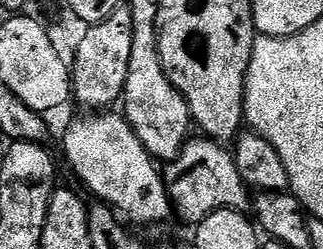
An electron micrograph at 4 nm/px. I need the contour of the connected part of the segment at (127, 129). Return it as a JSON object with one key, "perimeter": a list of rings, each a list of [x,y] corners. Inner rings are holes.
{"perimeter":[[[114,110],[82,115],[86,116],[72,121],[62,136],[62,152],[79,182],[94,195],[95,201],[110,205],[131,225],[164,223],[172,216],[170,192],[155,158],[136,138],[125,115],[117,116]]]}

